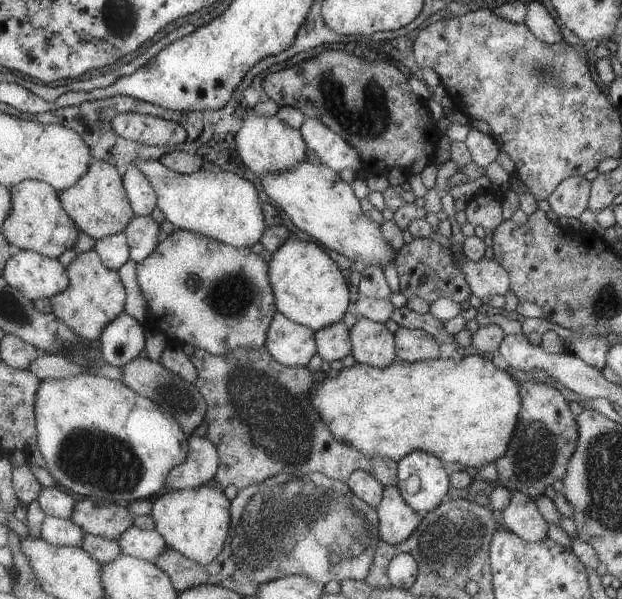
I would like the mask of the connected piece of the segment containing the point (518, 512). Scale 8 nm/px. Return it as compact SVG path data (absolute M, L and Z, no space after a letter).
M510 491L509 503L502 509L503 524L524 541L538 541L546 536L547 523L535 503L522 492Z

